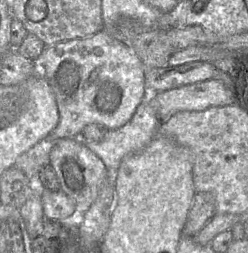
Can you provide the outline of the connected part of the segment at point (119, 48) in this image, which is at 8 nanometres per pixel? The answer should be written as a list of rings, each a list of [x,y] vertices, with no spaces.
[[[104,30],[87,38],[74,39],[65,42],[60,42],[51,46],[46,46],[41,56],[37,60],[35,60],[35,62],[39,63],[39,74],[43,75],[46,78],[54,92],[59,111],[59,122],[57,126],[47,136],[47,138],[50,139],[81,137],[81,132],[83,128],[90,123],[99,123],[105,126],[107,129],[120,128],[132,118],[139,104],[142,101],[146,100],[149,96],[149,92],[147,90],[145,82],[146,69],[143,66],[139,57],[137,56],[136,52],[131,48],[129,43],[123,43],[113,38],[108,32]]]

